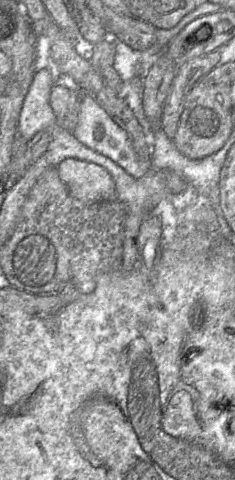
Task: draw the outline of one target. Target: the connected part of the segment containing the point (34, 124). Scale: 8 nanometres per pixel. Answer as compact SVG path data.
M48 68L35 73L23 101L17 125L17 134L24 140L29 142L39 131L55 125L55 115L50 106L50 93L56 82L57 78L53 78Z

